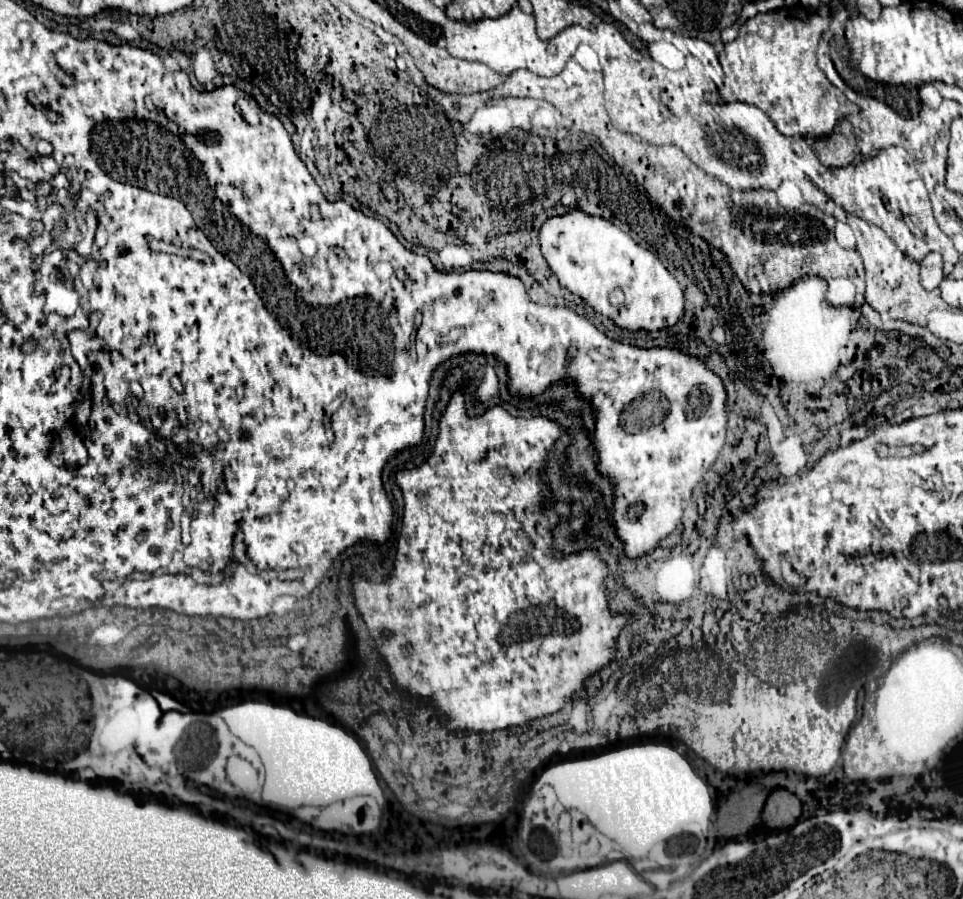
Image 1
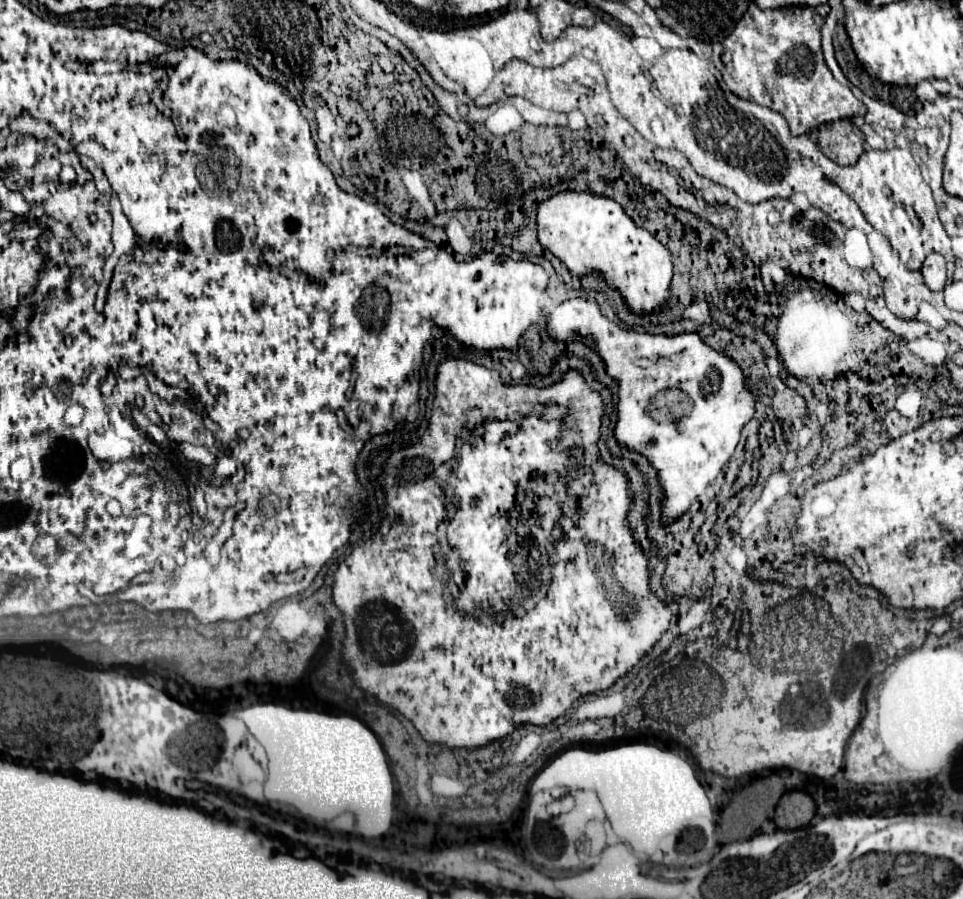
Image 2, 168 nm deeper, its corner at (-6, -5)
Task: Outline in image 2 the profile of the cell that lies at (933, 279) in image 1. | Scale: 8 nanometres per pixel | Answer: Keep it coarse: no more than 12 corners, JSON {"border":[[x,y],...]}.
{"border":[[939,253],[925,259],[921,273],[931,291],[947,283],[945,259]]}

